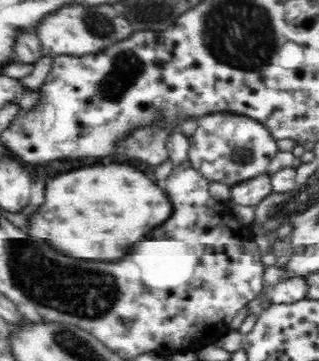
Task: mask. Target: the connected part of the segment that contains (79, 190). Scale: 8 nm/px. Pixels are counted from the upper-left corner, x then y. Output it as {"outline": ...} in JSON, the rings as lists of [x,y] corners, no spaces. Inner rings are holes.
{"outline":[[[84,166],[46,180],[44,204],[34,212],[28,224],[32,238],[48,240],[52,248],[72,258],[86,260],[120,260],[136,240],[144,238],[148,228],[166,220],[168,200],[144,172],[126,166]]]}

